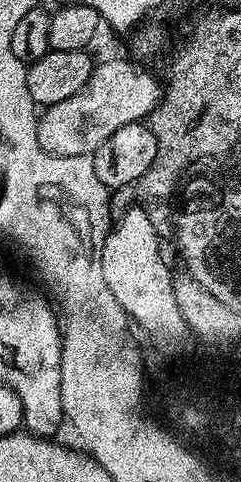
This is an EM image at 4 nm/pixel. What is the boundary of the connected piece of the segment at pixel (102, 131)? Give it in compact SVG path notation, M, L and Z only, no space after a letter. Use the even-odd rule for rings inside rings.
M128 59L97 62L92 68L90 81L81 91L74 93L74 97L66 97L66 101L58 101L39 112L36 132L41 149L67 159L92 155L106 140L114 137L122 125L138 123L151 116L162 98L162 83L144 68L147 66Z

